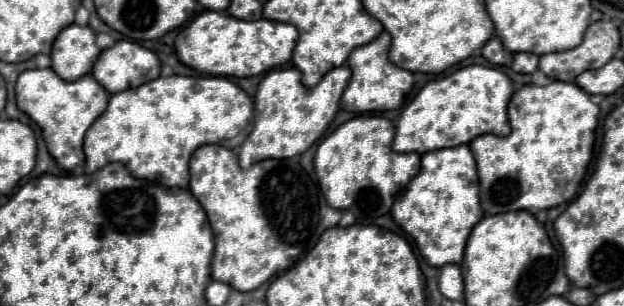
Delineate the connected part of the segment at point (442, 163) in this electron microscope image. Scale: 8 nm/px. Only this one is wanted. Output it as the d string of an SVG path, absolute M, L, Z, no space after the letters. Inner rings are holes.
M468 144L424 154L418 176L410 180L402 196L394 202L392 218L414 238L420 254L430 266L440 268L444 264L460 264L466 240L474 224L482 218L476 160Z

